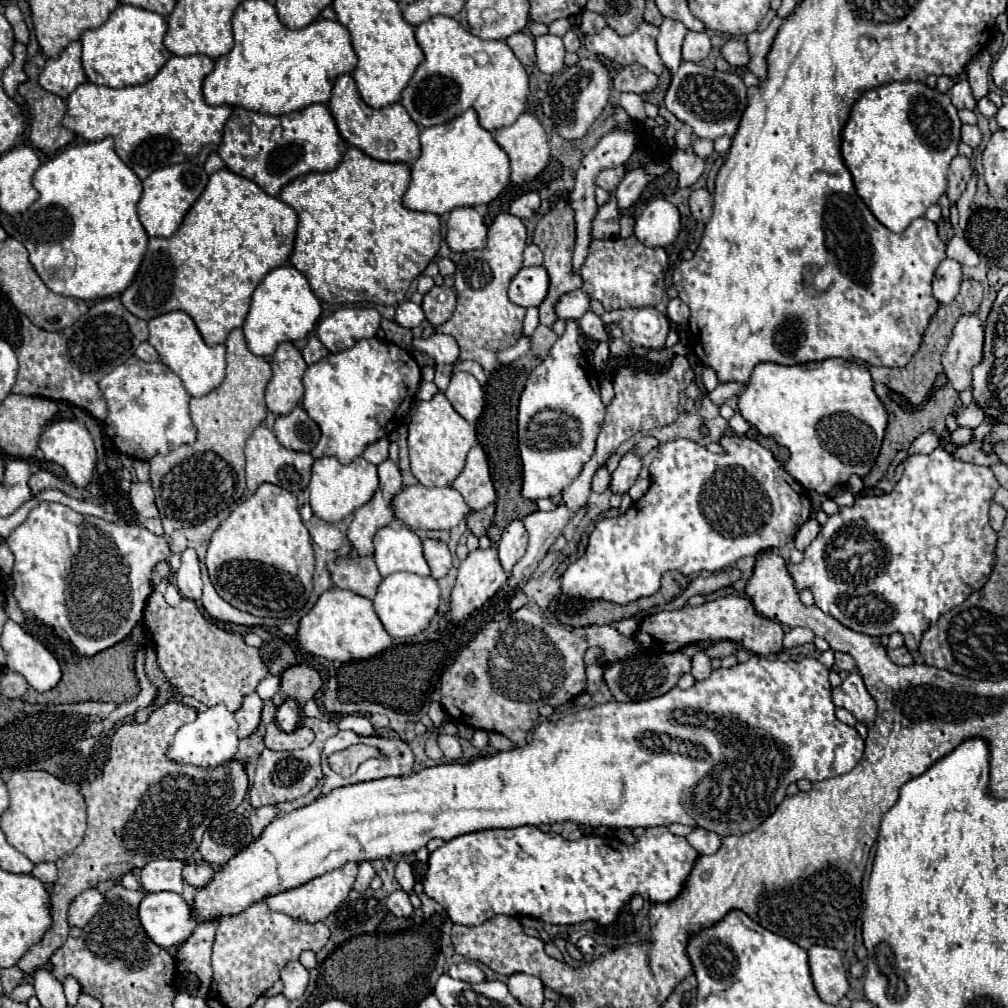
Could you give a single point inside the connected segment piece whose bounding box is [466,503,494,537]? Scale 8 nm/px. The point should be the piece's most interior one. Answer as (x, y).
(478, 522)

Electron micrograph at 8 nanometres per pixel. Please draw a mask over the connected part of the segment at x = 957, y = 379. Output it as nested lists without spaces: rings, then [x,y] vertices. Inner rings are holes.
[[[962,315],[954,325],[952,337],[942,353],[942,367],[950,385],[962,393],[972,389],[972,367],[984,355],[984,323],[978,315]]]

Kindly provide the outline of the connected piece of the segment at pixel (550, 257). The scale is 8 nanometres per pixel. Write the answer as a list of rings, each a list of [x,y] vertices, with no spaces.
[[[560,199],[554,209],[550,209],[536,225],[536,231],[532,235],[532,243],[538,245],[544,253],[544,267],[550,275],[550,289],[548,289],[548,295],[546,299],[542,301],[542,305],[538,307],[540,309],[540,323],[542,325],[552,325],[558,317],[554,313],[554,303],[558,301],[560,295],[564,293],[570,293],[570,291],[576,291],[582,287],[582,279],[578,275],[572,275],[572,249],[574,249],[574,237],[576,237],[576,229],[574,229],[574,211],[570,207],[568,201]]]

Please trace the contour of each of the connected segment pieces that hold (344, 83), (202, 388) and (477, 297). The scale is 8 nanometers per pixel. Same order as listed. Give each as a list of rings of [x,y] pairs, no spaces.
[[[340,75],[334,83],[328,107],[330,107],[330,113],[334,115],[334,121],[342,139],[348,145],[354,145],[360,151],[364,151],[368,157],[378,161],[390,161],[390,163],[402,161],[408,165],[414,163],[414,159],[418,159],[420,155],[418,125],[410,119],[410,115],[400,103],[392,103],[382,109],[372,109],[358,95],[354,79],[350,75]]]
[[[172,311],[172,313],[166,313],[166,315],[154,317],[154,319],[148,321],[148,327],[150,327],[148,343],[158,351],[160,361],[172,373],[176,373],[182,379],[188,395],[202,397],[222,383],[222,379],[226,375],[224,373],[224,369],[226,369],[226,361],[224,361],[226,347],[224,345],[214,345],[214,347],[206,345],[202,335],[196,329],[196,323],[190,319],[188,313]]]
[[[498,213],[488,227],[488,245],[482,251],[462,253],[456,263],[454,281],[458,287],[458,305],[454,315],[436,327],[436,333],[452,335],[460,345],[460,359],[478,361],[486,373],[500,363],[496,351],[514,345],[522,337],[524,309],[508,299],[508,285],[522,269],[522,251],[526,247],[526,227],[522,219],[510,213]]]

